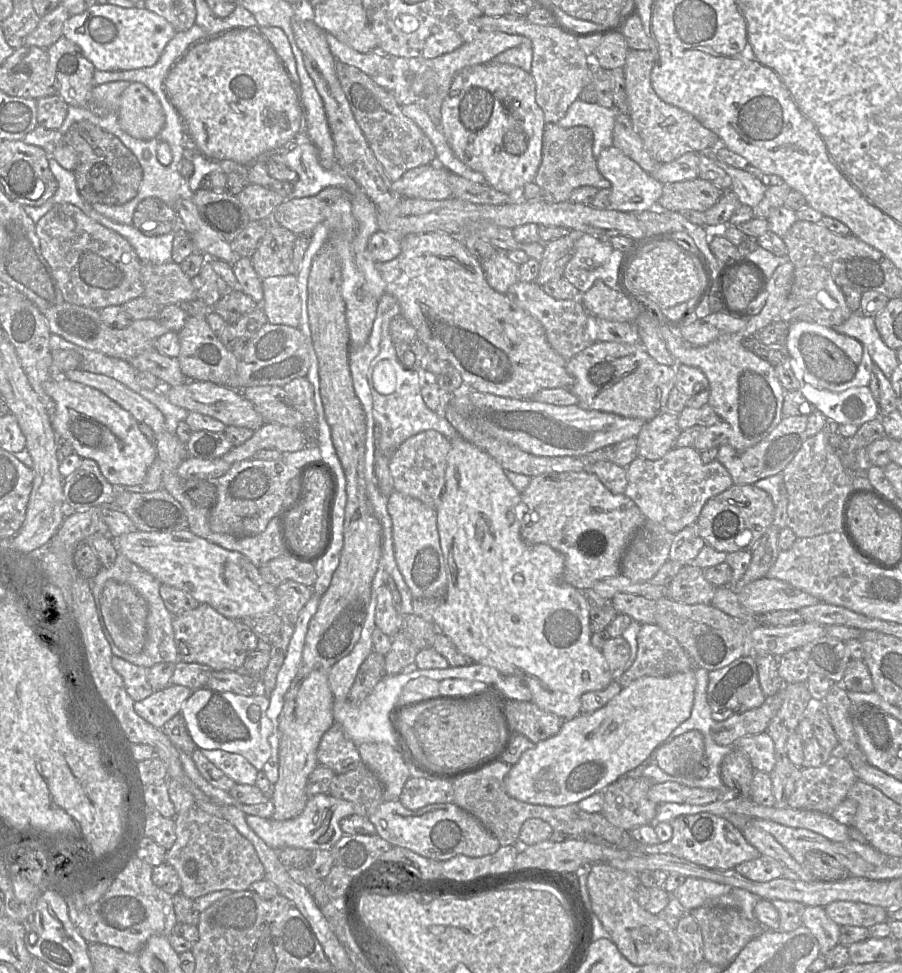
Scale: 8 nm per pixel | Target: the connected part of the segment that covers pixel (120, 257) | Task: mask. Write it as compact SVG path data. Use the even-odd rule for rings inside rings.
M70 203L54 205L36 224L35 230L43 257L51 267L66 302L101 310L107 306L123 305L144 294L142 261L131 244L117 232L88 217Z

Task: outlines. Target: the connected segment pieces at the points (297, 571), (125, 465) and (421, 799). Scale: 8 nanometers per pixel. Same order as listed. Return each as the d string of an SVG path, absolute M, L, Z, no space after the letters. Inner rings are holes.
M284 553L258 569L262 578L275 588L288 580L312 587L317 579L315 564L314 562L296 560Z
M51 377L45 381L43 388L55 403L52 426L56 434L67 439L78 456L97 462L102 475L114 486L127 487L143 482L149 467L157 458L157 452L155 445L140 431L139 422L132 414L101 391L65 377Z
M414 774L406 781L398 801L409 810L430 804L453 803L453 782Z

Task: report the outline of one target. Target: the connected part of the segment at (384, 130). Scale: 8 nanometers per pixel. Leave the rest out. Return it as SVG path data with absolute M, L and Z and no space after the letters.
M337 61L336 73L351 110L375 157L391 180L399 180L409 170L437 163L434 145L417 124L406 117L394 96L358 68Z

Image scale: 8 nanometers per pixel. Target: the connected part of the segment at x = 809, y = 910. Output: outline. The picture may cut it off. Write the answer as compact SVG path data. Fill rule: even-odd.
M806 906L803 926L816 937L819 943L820 957L826 955L839 943L841 926L828 917L822 906Z

